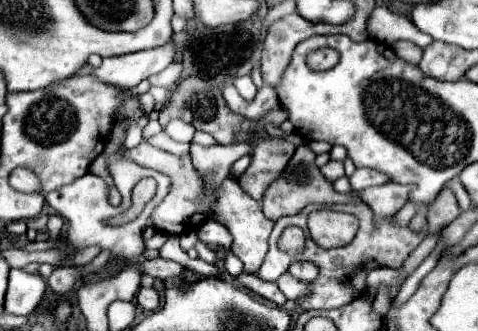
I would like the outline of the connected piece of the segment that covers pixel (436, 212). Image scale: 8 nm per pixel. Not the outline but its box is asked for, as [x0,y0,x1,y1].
[427,188,459,234]

